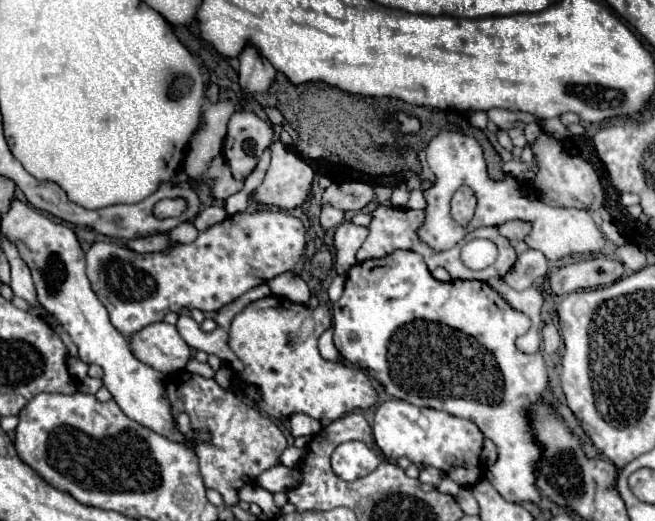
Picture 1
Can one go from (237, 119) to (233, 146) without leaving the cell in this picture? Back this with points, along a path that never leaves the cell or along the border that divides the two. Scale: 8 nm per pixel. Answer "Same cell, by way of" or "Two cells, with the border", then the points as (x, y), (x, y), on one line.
Same cell, by way of (235, 134)

